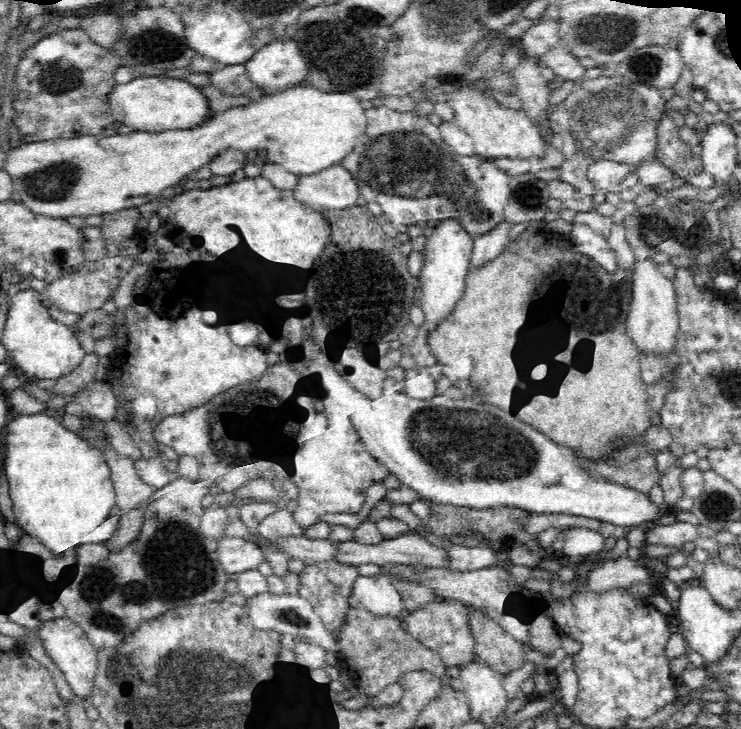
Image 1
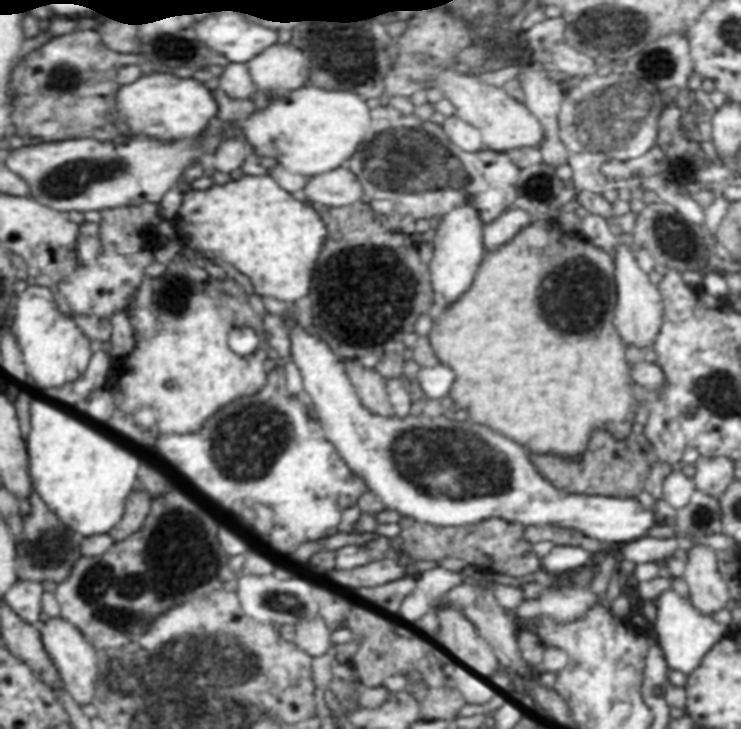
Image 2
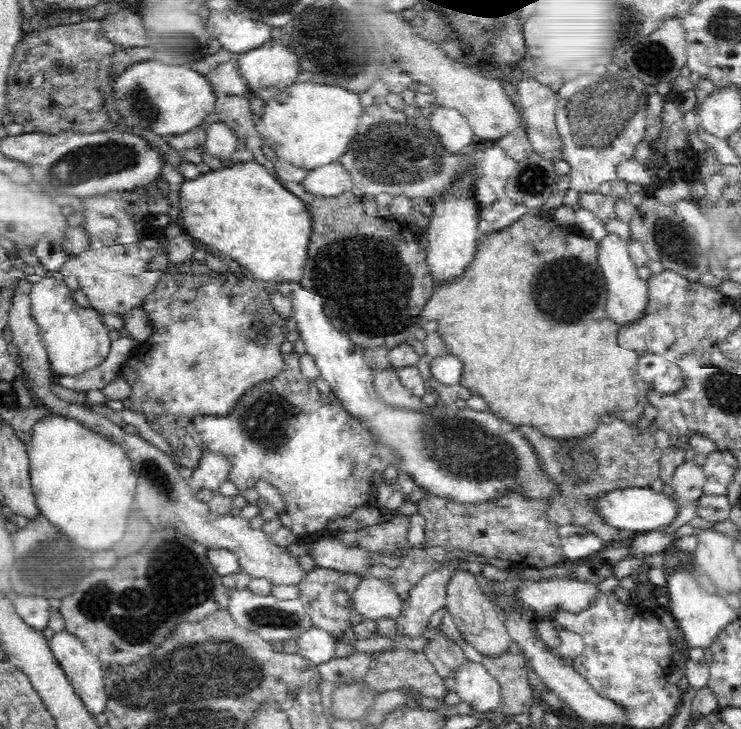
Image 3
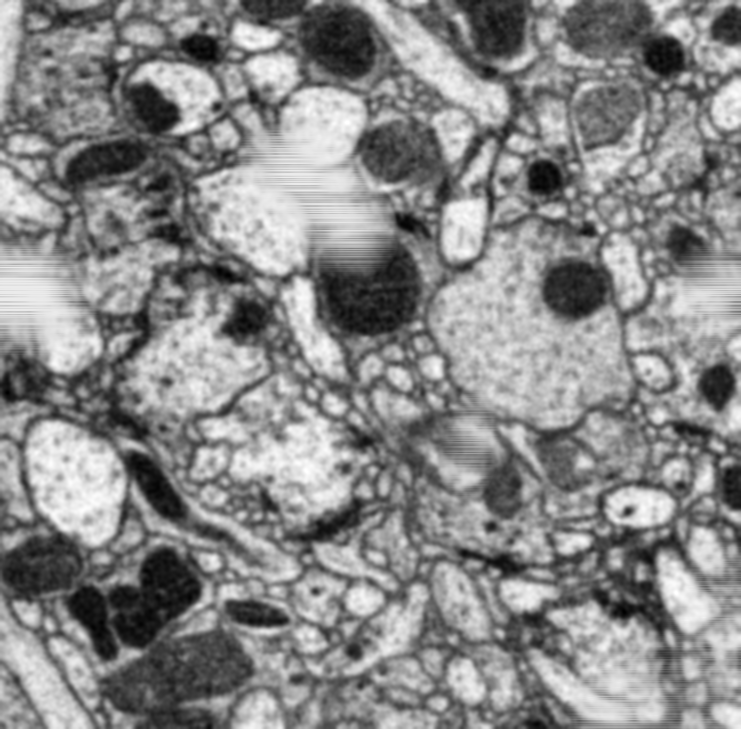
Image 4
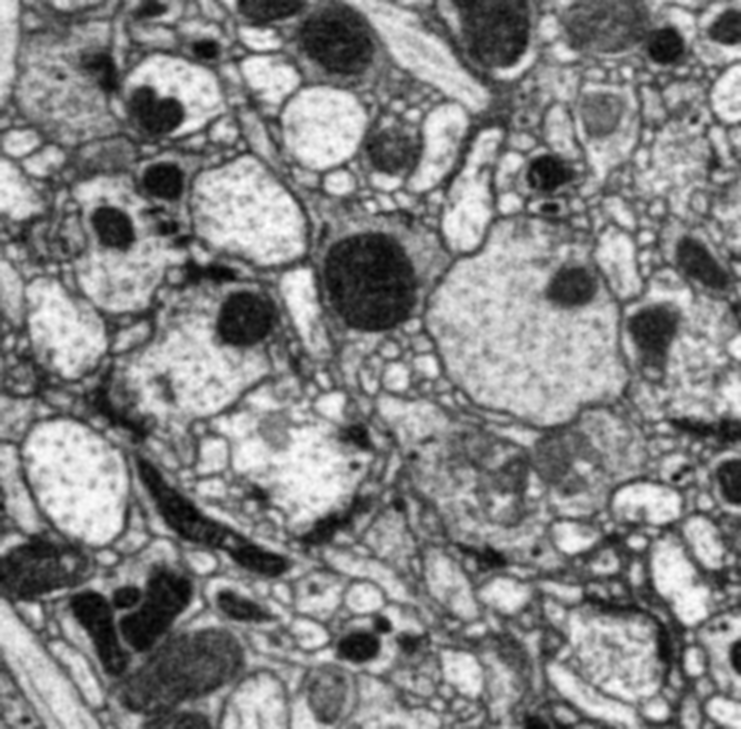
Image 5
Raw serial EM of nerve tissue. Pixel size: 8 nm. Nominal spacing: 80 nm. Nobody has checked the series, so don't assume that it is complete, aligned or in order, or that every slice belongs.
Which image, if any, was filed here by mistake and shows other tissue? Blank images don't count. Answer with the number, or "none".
none

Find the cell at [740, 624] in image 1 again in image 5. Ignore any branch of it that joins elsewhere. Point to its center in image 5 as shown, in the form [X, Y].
[688, 591]

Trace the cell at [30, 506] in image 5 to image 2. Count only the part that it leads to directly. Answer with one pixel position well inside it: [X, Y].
[3, 440]

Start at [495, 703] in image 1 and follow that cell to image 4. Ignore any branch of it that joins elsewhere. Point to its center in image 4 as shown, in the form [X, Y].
[466, 683]

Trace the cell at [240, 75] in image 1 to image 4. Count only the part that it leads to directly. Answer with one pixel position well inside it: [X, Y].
[231, 74]

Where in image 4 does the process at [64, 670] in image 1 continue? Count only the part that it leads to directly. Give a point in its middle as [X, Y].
[79, 673]

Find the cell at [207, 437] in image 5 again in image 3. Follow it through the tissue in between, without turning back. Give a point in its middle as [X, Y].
[213, 471]

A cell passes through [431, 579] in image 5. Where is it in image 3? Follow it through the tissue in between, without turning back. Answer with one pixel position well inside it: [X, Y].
[474, 614]

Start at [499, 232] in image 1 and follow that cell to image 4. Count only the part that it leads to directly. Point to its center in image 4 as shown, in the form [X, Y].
[509, 210]

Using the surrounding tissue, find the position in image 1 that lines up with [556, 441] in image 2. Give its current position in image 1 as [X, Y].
[571, 427]

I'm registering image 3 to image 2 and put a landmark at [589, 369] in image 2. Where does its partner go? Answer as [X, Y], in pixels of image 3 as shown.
[601, 366]

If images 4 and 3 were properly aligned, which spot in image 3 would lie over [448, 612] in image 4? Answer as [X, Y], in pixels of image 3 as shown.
[457, 613]

